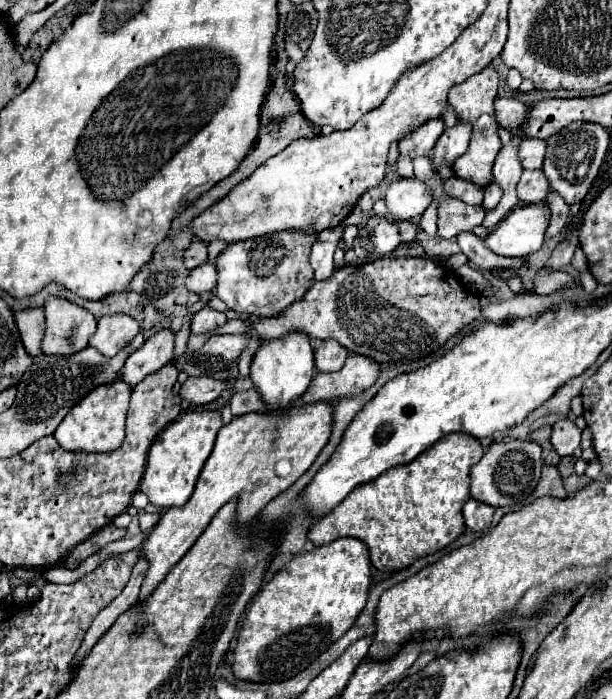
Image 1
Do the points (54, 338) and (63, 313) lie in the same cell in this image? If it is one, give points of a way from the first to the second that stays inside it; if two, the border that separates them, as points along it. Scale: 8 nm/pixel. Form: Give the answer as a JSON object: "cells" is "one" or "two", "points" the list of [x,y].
{"cells":"one","points":[[56,325]]}

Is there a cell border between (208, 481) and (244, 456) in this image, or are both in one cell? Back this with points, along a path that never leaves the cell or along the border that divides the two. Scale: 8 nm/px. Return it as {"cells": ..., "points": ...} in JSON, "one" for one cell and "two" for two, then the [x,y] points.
{"cells":"one","points":[[224,464]]}

